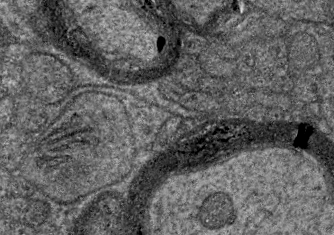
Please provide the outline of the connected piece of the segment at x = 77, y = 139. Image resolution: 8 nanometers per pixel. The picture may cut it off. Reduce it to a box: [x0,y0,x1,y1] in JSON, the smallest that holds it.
[17,92,134,203]

